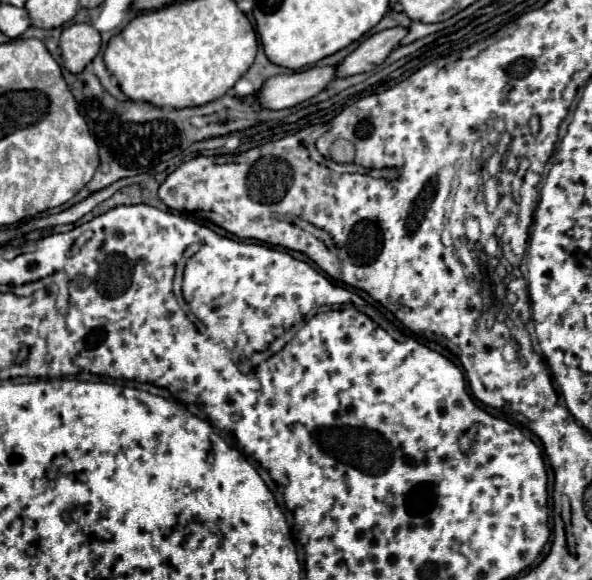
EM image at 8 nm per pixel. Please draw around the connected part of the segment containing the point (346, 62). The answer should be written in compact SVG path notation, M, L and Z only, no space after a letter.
M394 26L388 30L382 30L378 34L372 34L370 38L366 38L350 56L346 56L338 68L336 68L336 76L344 78L344 76L352 76L352 74L360 74L360 72L370 72L376 66L380 66L388 54L400 46L400 40L408 34L406 26Z

